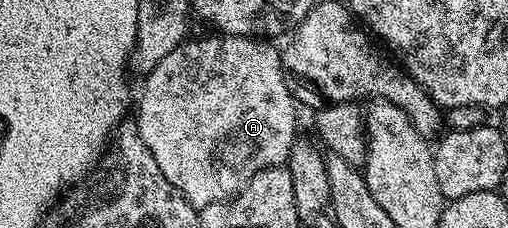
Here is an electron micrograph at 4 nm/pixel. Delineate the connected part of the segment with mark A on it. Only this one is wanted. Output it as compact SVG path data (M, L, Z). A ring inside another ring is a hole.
M212 35L216 37L204 37L201 41L192 41L192 39L185 39L178 47L175 47L174 51L170 52L170 55L166 56L166 59L162 59L160 63L152 71L150 71L143 78L144 90L138 93L138 101L140 97L140 110L136 113L136 122L134 122L134 127L139 133L142 143L150 151L150 155L154 159L154 163L160 169L160 174L166 178L169 183L172 184L173 189L188 202L189 205L193 207L203 207L205 205L213 205L219 201L230 201L236 196L240 190L245 189L250 183L250 179L254 179L254 175L258 175L258 171L263 169L269 169L275 165L284 165L287 162L290 151L292 150L292 144L298 140L298 133L296 133L296 105L298 106L297 98L294 96L293 90L290 88L289 78L286 76L283 65L280 64L280 54L281 50L279 48L275 49L271 44L273 43L268 39L257 39L252 35Z

